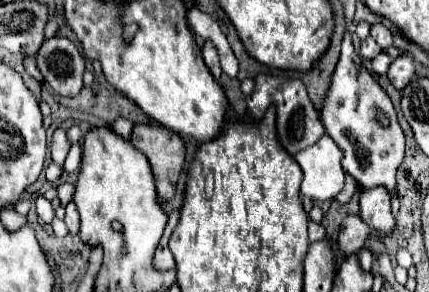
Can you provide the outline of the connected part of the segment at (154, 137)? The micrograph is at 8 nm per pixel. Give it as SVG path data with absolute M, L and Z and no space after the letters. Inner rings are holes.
M134 125L130 143L148 157L160 199L172 199L184 163L182 137L160 125Z

